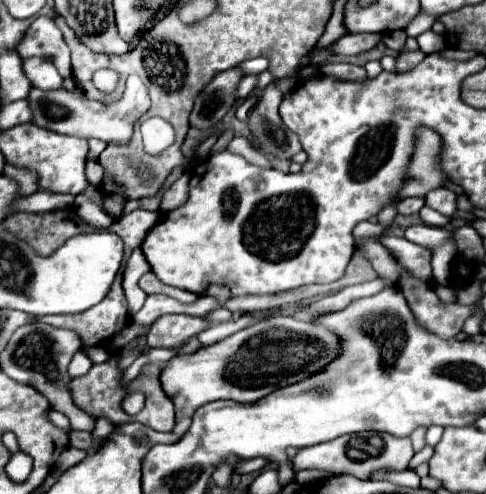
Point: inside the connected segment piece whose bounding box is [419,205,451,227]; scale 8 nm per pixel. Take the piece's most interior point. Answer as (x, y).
(431, 217)

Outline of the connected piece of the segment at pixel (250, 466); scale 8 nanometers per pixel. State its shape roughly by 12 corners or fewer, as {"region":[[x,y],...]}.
{"region":[[257,457],[239,463],[235,471],[251,473],[269,465],[267,459]]}

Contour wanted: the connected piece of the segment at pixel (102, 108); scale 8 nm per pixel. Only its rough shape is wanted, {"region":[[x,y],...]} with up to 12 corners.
{"region":[[127,79],[105,105],[81,91],[29,91],[33,123],[63,135],[127,143],[149,109]]}

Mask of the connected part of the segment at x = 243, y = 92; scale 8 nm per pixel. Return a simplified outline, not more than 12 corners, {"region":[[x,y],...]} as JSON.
{"region":[[247,75],[239,83],[237,99],[247,99],[255,91],[257,75]]}

